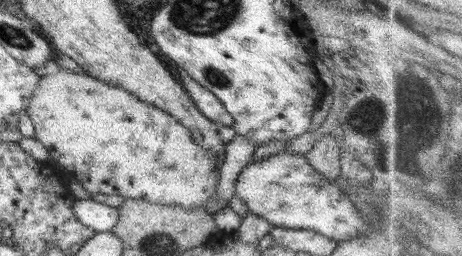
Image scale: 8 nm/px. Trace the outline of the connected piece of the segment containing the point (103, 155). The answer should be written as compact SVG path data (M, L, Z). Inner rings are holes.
M61 67L55 75L44 75L40 79L27 108L30 123L35 127L33 137L49 151L50 162L57 168L70 171L74 179L94 196L121 196L184 208L205 209L208 203L218 203L219 211L228 207L228 202L224 204L222 200L214 198L219 178L219 153L211 153L200 147L188 128L165 111L140 101L140 98L120 87Z

